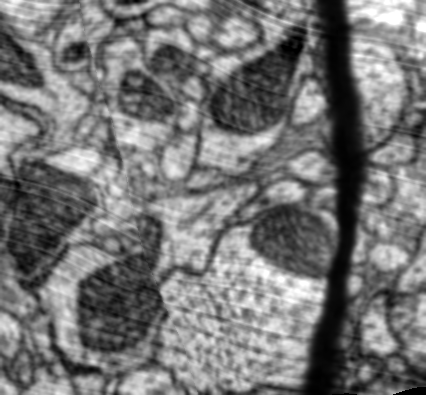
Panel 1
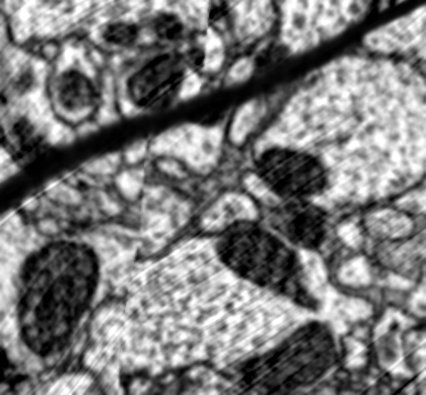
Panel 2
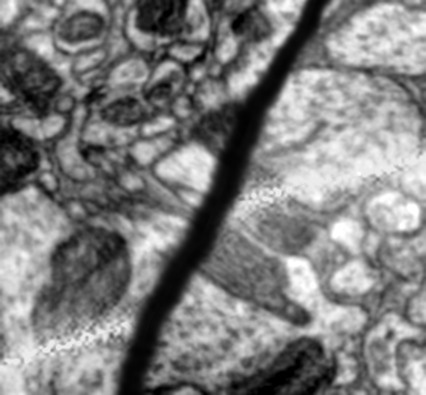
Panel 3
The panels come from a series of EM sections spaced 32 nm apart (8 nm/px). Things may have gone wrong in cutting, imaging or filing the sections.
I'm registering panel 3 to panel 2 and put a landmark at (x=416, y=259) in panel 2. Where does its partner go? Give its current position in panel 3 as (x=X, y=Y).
(x=421, y=260)

